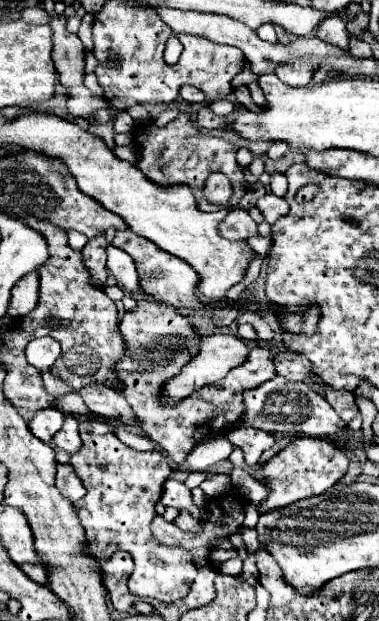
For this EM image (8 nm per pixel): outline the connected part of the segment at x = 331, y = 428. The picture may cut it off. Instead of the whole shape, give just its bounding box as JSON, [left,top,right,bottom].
[244,375,344,437]

